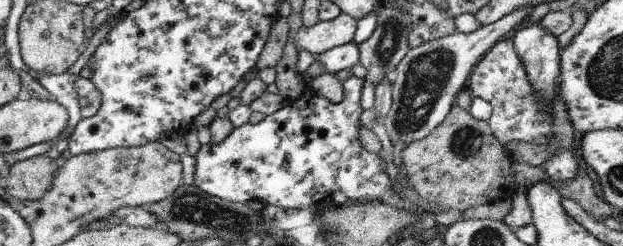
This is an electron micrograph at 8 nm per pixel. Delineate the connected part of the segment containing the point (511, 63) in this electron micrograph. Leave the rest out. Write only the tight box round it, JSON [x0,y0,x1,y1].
[466,35,552,146]

